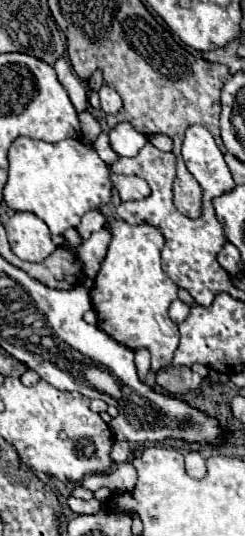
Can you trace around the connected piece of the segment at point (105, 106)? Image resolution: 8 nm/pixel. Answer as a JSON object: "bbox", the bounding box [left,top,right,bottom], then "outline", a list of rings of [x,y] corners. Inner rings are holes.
{"bbox":[99,84,123,114],"outline":[[[105,84],[99,90],[99,98],[101,98],[101,110],[105,114],[117,114],[121,110],[121,106],[123,106],[121,96],[113,88],[109,88]]]}

